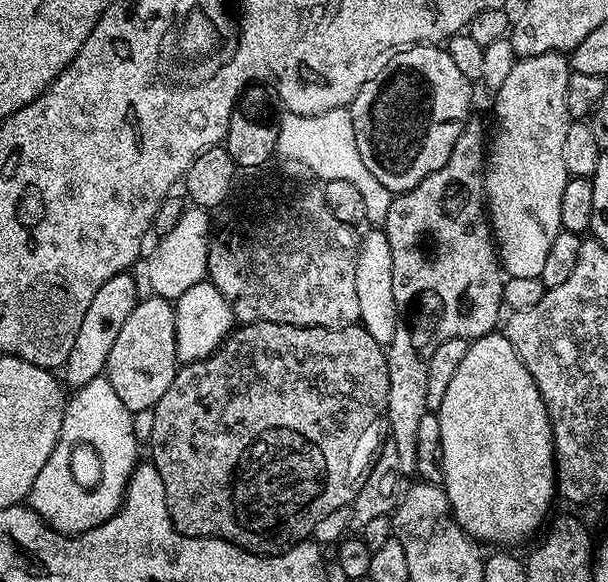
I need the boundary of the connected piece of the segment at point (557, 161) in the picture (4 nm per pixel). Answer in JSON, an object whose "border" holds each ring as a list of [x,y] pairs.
{"border":[[[562,52],[525,56],[516,59],[508,78],[493,92],[495,129],[492,127],[489,132],[483,190],[499,262],[510,278],[539,278],[553,246],[553,238],[557,238],[563,226],[561,194],[565,194],[569,177],[561,146],[565,146],[565,133],[573,123],[565,106],[565,86],[569,86],[571,74],[568,57]]]}

